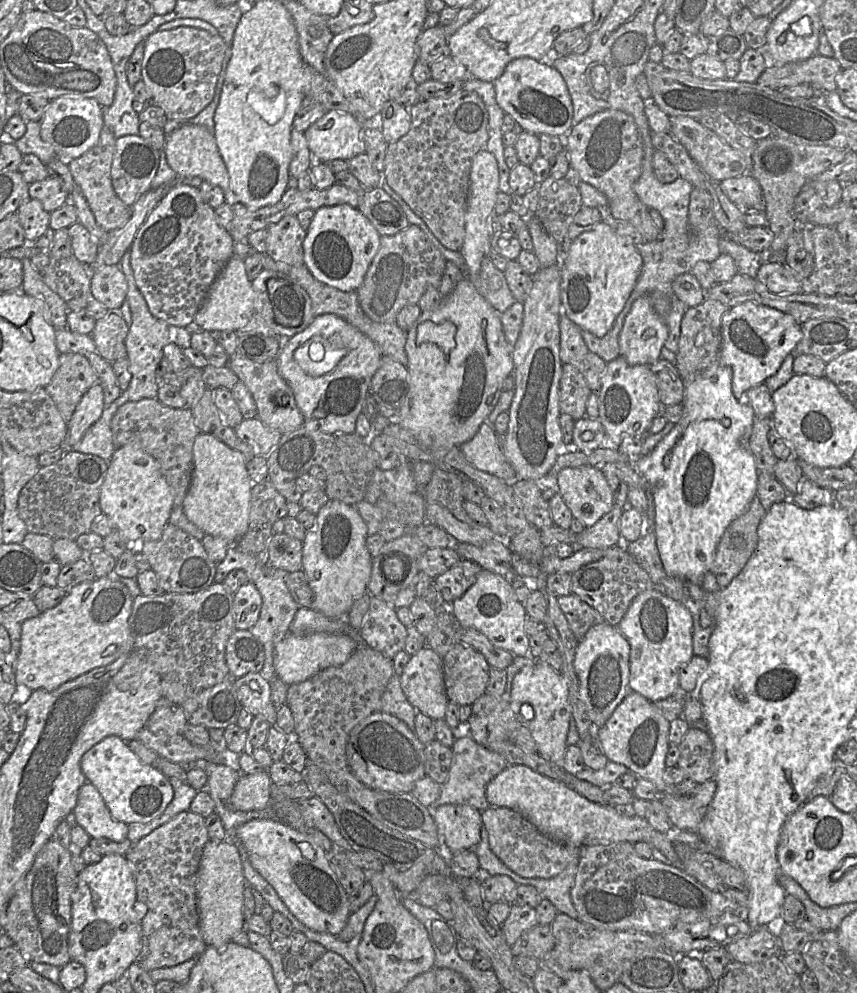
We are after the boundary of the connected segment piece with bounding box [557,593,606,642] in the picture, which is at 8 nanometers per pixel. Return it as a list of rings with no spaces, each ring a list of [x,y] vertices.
[[[573,593],[558,597],[557,603],[578,642],[584,639],[590,628],[606,622],[594,608]]]

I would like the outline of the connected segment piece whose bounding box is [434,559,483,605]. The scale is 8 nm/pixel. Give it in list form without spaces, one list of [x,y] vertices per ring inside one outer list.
[[[460,560],[445,573],[435,578],[434,582],[446,605],[452,604],[472,587],[480,571],[483,570],[472,561]]]

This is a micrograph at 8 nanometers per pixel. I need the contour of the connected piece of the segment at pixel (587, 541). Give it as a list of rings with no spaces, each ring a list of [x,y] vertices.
[[[624,508],[613,509],[595,525],[586,527],[576,536],[577,545],[581,548],[608,549],[622,544],[619,522]]]

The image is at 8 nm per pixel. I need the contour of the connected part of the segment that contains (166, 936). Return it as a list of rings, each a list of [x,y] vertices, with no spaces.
[[[189,810],[183,811],[133,844],[125,855],[136,883],[137,899],[147,906],[147,913],[142,920],[142,949],[135,963],[148,972],[164,967],[174,967],[199,957],[207,947],[199,927],[195,896],[195,876],[203,849],[209,841],[204,820],[199,814]]]

